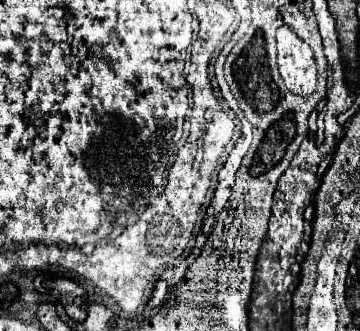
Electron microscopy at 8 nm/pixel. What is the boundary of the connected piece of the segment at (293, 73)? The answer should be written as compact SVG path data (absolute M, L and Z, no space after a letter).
M287 24L277 30L277 62L281 78L293 94L309 96L315 92L317 64L313 48Z

